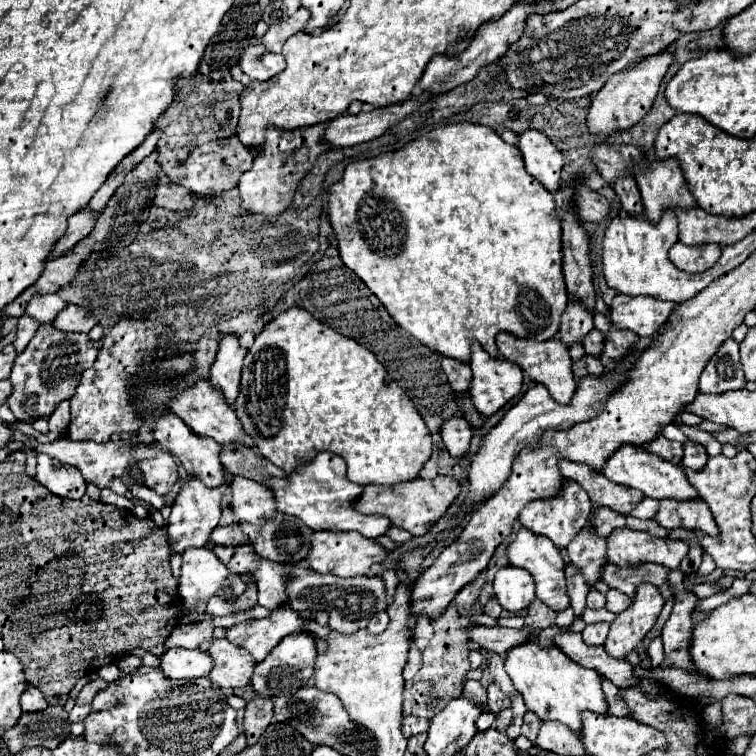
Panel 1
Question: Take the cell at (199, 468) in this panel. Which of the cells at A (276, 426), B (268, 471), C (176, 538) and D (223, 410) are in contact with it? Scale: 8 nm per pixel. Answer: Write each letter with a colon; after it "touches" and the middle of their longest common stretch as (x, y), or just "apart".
A: apart
B: touches (223, 463)
C: touches (205, 485)
D: touches (192, 429)

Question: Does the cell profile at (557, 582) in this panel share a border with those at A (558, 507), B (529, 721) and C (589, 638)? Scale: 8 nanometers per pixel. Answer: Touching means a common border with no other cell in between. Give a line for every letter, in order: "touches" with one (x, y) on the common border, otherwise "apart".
A: touches (541, 535)
B: apart
C: apart

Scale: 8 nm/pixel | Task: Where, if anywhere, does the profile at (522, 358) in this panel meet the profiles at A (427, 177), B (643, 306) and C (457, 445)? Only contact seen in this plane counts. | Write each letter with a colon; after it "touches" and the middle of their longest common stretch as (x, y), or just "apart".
A: touches (518, 338)
B: apart
C: apart

